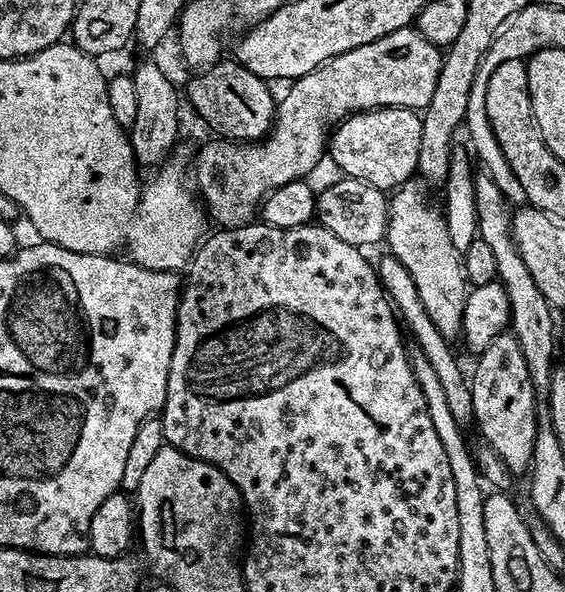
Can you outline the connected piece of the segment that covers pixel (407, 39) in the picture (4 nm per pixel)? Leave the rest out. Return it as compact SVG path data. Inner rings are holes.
M409 26L364 46L358 46L358 50L346 50L346 54L338 54L332 60L327 60L320 68L315 68L310 74L291 81L289 88L292 89L284 97L282 95L279 97L276 119L272 121L272 131L263 140L237 142L212 138L209 144L201 146L200 157L196 160L194 184L206 205L207 215L211 219L213 216L220 223L217 225L221 229L241 228L253 223L257 219L258 209L263 205L265 197L271 195L276 188L286 186L287 183L304 180L308 176L307 172L315 170L316 163L323 156L325 159L326 149L330 144L330 129L355 113L386 108L423 111L433 98L434 90L437 89L443 57L439 47L429 42L415 27Z

